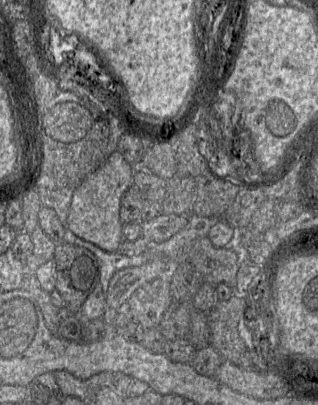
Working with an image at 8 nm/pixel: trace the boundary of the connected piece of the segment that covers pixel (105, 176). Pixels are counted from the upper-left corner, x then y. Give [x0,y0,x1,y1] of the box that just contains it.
[65,151,135,251]

